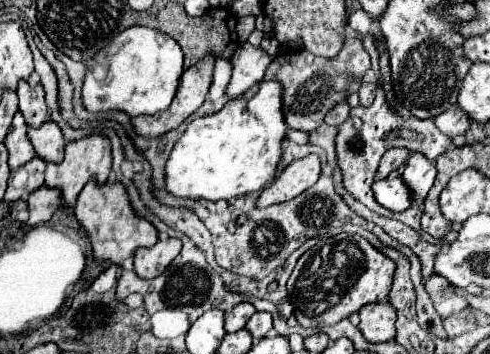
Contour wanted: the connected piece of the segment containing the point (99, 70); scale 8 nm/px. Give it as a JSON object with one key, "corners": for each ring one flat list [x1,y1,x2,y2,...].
{"corners":[[133,26,123,30,101,48,93,60,83,80,81,100,83,108,89,112,109,112,121,110,129,116,157,114,163,112,175,98,177,80,183,74,183,54,181,46,173,42,167,34,147,26]]}

